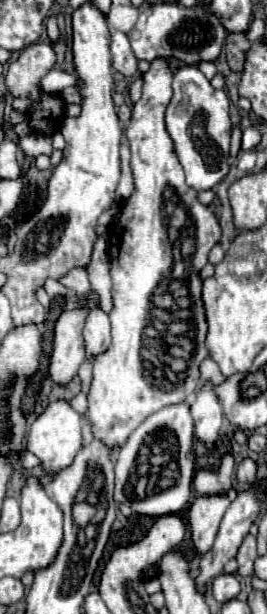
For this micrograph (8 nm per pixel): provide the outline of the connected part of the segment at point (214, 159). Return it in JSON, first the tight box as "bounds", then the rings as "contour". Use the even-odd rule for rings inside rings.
{"bounds":[165,66,231,192],"contour":[[[183,66],[173,78],[173,98],[165,112],[167,132],[173,138],[177,158],[185,170],[187,184],[201,192],[219,184],[227,172],[231,120],[229,98],[223,90],[215,90],[197,66]]]}

